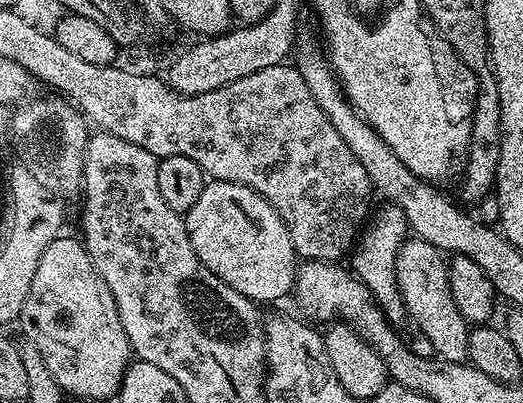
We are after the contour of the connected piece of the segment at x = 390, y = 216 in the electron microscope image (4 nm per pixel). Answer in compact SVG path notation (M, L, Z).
M388 203L382 204L382 206L377 214L374 212L368 218L367 224L360 230L359 236L352 246L353 265L351 264L351 269L369 288L374 301L377 302L390 325L397 327L400 326L400 321L404 322L407 317L395 275L395 259L397 252L401 250L402 243L407 239L407 226L403 211L399 211L399 207Z

